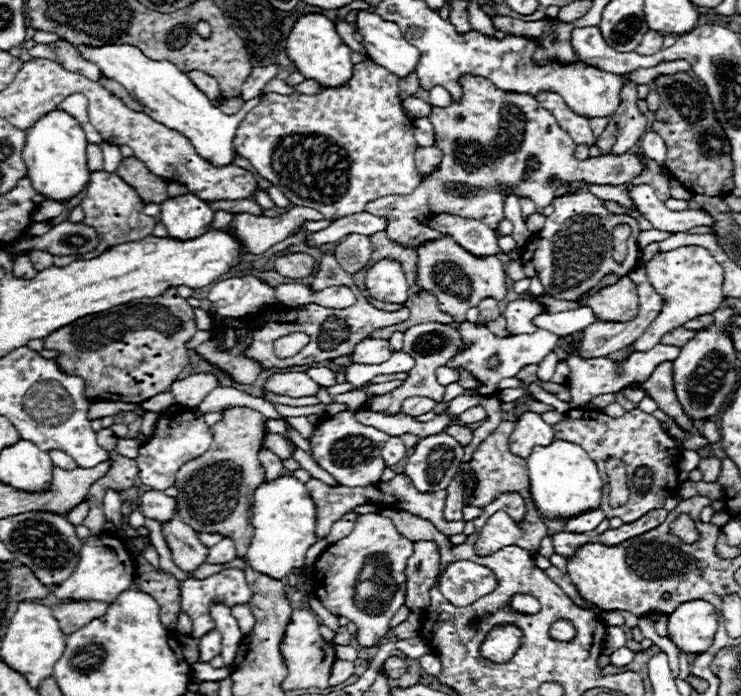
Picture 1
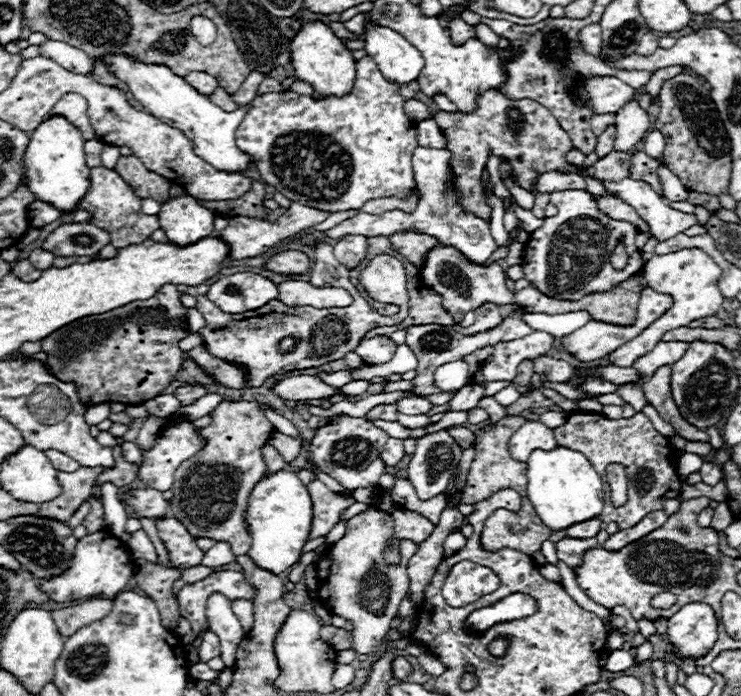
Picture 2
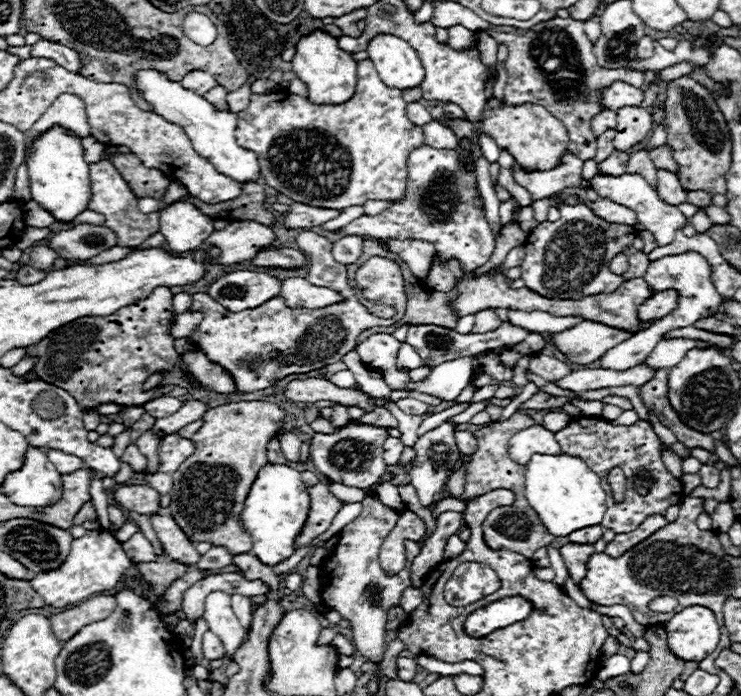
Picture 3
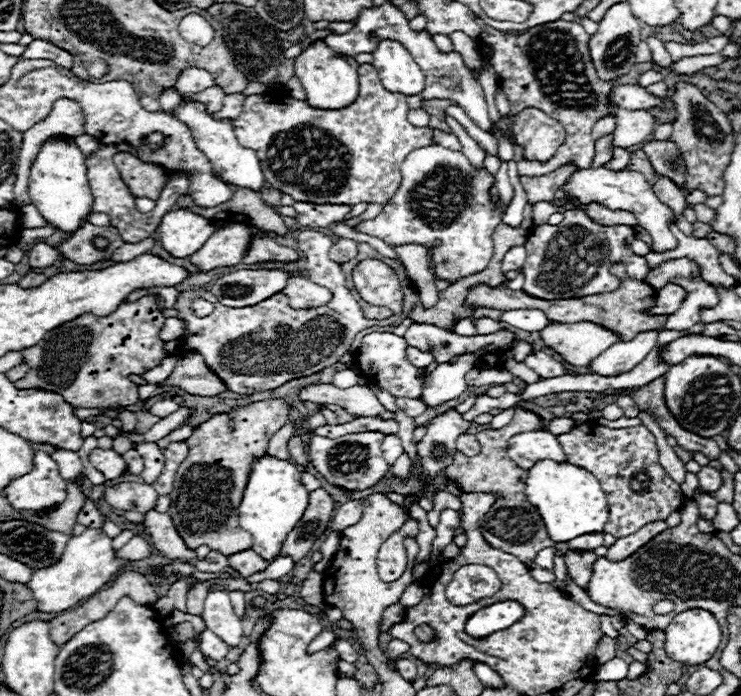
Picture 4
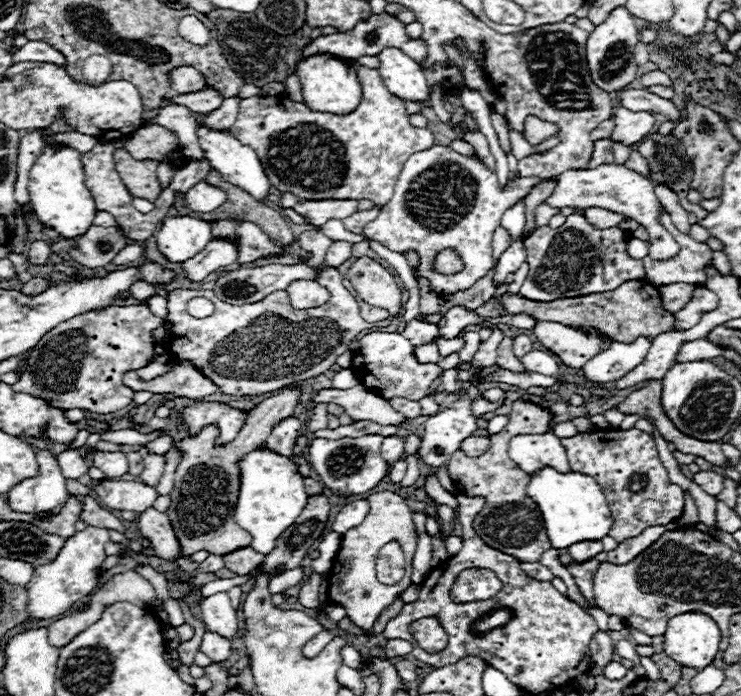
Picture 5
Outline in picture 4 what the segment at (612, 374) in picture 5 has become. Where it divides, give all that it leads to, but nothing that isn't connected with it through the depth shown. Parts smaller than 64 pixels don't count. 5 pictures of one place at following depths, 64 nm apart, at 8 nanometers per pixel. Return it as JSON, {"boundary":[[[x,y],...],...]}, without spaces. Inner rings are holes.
{"boundary":[[[642,332],[630,342],[616,342],[604,354],[596,356],[588,366],[592,374],[616,376],[632,370],[656,346],[658,332]]]}

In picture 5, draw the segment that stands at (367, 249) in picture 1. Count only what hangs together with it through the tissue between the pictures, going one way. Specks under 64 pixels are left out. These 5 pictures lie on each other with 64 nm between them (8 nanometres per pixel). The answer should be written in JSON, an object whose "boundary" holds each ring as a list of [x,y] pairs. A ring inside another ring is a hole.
{"boundary":[[[334,242],[326,252],[324,258],[326,266],[338,268],[342,262],[346,262],[350,258],[350,248],[352,248],[350,242]]]}

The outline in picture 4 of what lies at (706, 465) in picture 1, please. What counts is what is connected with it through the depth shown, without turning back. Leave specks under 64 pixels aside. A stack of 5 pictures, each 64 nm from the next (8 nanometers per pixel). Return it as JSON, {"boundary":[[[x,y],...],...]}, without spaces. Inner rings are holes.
{"boundary":[[[704,466],[696,476],[700,482],[700,490],[704,490],[704,492],[716,492],[722,486],[722,476],[712,466]]]}

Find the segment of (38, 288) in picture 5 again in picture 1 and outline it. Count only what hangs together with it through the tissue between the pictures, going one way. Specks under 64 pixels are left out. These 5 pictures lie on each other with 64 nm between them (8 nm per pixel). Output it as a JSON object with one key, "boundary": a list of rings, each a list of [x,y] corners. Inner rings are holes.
{"boundary":[[[16,256],[16,258],[14,258],[12,272],[14,272],[16,278],[34,278],[34,276],[38,274],[28,256]]]}

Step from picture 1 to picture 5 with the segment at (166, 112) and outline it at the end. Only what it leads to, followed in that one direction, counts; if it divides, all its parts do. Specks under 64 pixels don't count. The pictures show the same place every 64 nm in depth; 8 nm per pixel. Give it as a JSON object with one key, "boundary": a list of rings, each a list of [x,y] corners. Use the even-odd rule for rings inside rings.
{"boundary":[[[204,126],[198,128],[198,136],[200,136],[200,146],[202,146],[206,158],[210,160],[210,166],[214,170],[218,170],[226,182],[242,188],[244,192],[248,192],[252,198],[256,198],[260,202],[264,202],[268,198],[272,184],[270,184],[270,180],[268,180],[258,156],[256,156],[256,152],[252,148],[240,144],[228,132],[212,132],[212,130],[204,128]]]}

